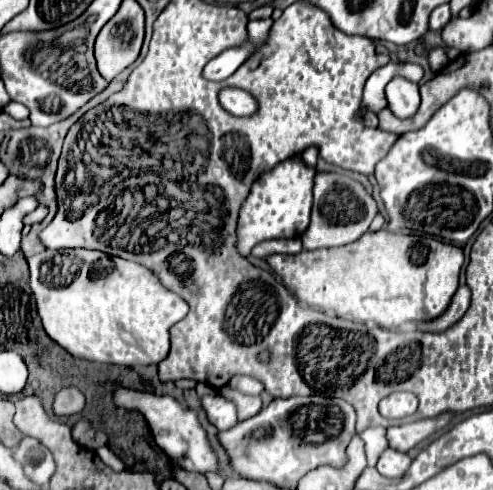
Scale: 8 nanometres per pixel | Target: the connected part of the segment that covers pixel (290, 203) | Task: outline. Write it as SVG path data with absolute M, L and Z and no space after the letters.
M299 158L281 162L271 174L261 174L259 182L253 184L253 192L241 208L241 226L237 234L241 238L241 254L249 256L251 248L271 238L299 238L307 226L313 206L313 176L315 170L307 168Z

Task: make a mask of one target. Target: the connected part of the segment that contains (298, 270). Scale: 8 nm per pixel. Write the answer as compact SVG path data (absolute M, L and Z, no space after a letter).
M379 230L365 234L353 244L311 252L303 250L299 254L273 254L267 258L267 262L285 280L285 286L295 292L301 304L333 310L341 316L357 314L357 318L347 320L359 320L363 324L375 324L385 330L397 330L407 322L431 322L449 308L451 298L459 288L459 274L465 256L463 250L455 244L443 244L417 234L389 234L387 230Z

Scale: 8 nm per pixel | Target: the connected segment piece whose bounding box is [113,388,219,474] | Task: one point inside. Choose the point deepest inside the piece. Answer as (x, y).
(176, 429)

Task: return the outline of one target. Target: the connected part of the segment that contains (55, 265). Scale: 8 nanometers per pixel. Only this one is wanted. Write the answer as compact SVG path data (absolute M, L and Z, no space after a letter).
M43 250L29 260L31 290L45 332L71 356L119 366L149 366L167 358L169 330L189 312L185 300L163 288L141 264L97 250Z

